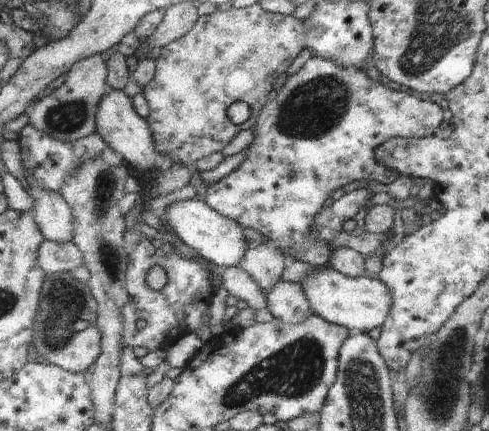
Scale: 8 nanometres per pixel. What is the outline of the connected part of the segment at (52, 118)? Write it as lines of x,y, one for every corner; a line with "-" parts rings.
93,55
79,61
67,73
67,78
46,97
38,100
29,114
30,125
60,141
76,141
96,133
96,109
113,87
108,83
108,64
102,55

